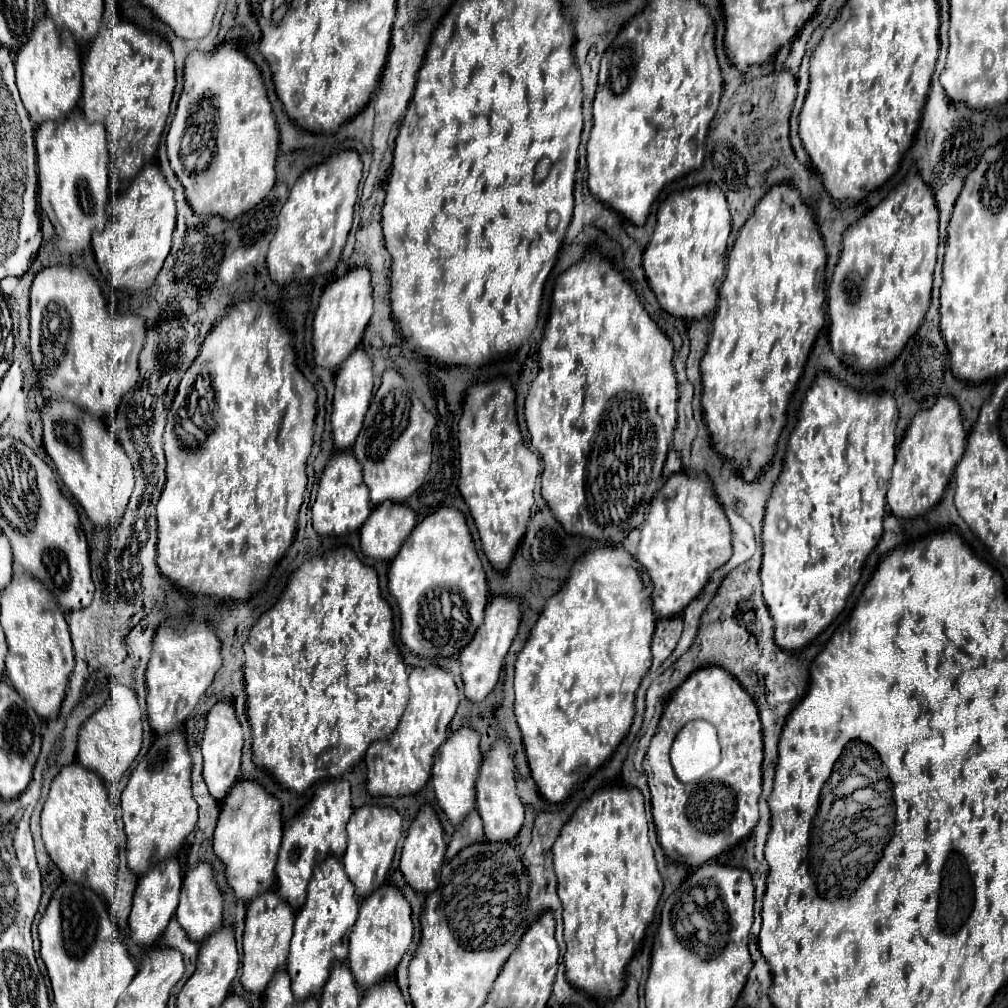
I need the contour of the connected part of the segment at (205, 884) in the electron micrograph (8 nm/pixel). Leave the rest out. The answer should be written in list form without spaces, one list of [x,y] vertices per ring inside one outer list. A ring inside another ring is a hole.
[[[197,863],[193,869],[185,873],[181,887],[181,901],[175,913],[177,921],[181,923],[191,941],[201,943],[205,937],[209,937],[209,933],[221,927],[221,909],[223,909],[223,893],[213,875],[213,867],[209,863]]]

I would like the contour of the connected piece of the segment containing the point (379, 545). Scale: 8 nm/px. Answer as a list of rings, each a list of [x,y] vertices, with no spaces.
[[[383,501],[361,527],[361,549],[373,559],[393,559],[409,533],[417,525],[417,515],[405,503]]]

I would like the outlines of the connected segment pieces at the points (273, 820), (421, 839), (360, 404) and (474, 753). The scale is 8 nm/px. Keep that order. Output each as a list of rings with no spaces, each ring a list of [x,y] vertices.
[[[239,779],[221,801],[219,819],[213,835],[213,851],[227,865],[227,881],[239,901],[247,903],[253,897],[275,887],[275,863],[283,837],[281,803],[269,795],[257,781]]]
[[[423,805],[413,819],[407,839],[403,843],[403,853],[401,853],[401,871],[405,875],[405,881],[415,889],[429,893],[437,887],[437,877],[441,871],[441,865],[445,861],[445,851],[447,851],[447,841],[445,841],[445,831],[439,823],[439,817],[431,805]]]
[[[357,347],[337,369],[335,373],[335,397],[333,397],[333,413],[331,413],[331,427],[333,427],[333,441],[335,449],[349,449],[357,439],[363,417],[369,409],[373,397],[373,365],[363,347]]]
[[[457,729],[453,731],[447,741],[439,747],[433,763],[433,789],[439,807],[445,811],[453,825],[459,825],[465,815],[475,807],[475,781],[477,771],[481,765],[481,751],[479,751],[479,735],[473,729]]]

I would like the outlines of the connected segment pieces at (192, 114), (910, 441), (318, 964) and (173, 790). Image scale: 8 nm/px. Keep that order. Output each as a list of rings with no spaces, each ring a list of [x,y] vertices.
[[[237,41],[223,43],[221,47],[217,47],[209,53],[203,53],[203,51],[189,53],[187,59],[185,59],[185,65],[183,65],[183,91],[181,91],[181,97],[179,97],[179,103],[177,103],[177,109],[175,109],[175,117],[173,117],[169,133],[167,133],[167,153],[169,153],[169,161],[171,161],[173,171],[177,173],[179,181],[185,187],[185,195],[187,195],[187,201],[191,203],[191,207],[199,213],[213,213],[213,215],[221,215],[225,219],[235,219],[235,217],[247,213],[269,193],[269,189],[275,183],[277,151],[279,151],[279,129],[277,129],[277,121],[275,121],[275,115],[273,115],[273,107],[267,99],[267,89],[261,81],[261,73],[257,69],[257,65],[245,53],[241,53]]]
[[[939,397],[931,409],[917,411],[895,453],[887,491],[889,511],[897,517],[915,517],[929,511],[941,499],[961,453],[965,453],[965,441],[967,431],[963,427],[961,409],[953,397]]]
[[[329,855],[323,863],[315,867],[313,879],[307,887],[307,899],[297,911],[295,929],[289,945],[287,973],[291,975],[291,987],[299,1001],[307,997],[319,997],[321,989],[329,977],[333,961],[347,959],[349,933],[359,913],[359,899],[355,897],[353,883],[345,877],[339,857]]]
[[[181,731],[157,735],[147,755],[131,771],[121,807],[127,833],[127,865],[135,875],[145,873],[149,865],[169,857],[183,845],[185,837],[195,829],[197,803],[191,795],[191,757]]]

